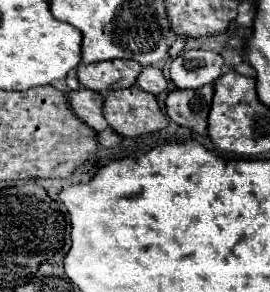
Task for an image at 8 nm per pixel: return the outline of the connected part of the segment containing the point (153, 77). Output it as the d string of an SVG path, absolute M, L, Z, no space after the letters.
M146 66L138 76L138 86L150 94L160 94L166 90L166 78L160 68Z

